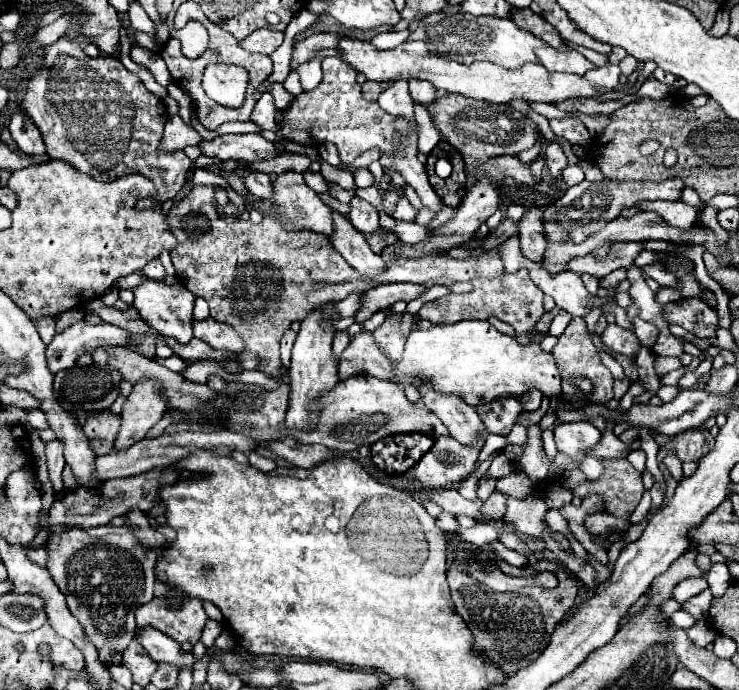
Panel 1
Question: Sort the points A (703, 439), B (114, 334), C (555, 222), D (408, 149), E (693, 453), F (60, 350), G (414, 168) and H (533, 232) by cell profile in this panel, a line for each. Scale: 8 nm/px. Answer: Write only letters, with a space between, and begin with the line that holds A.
A E
B F
C
D G
H

